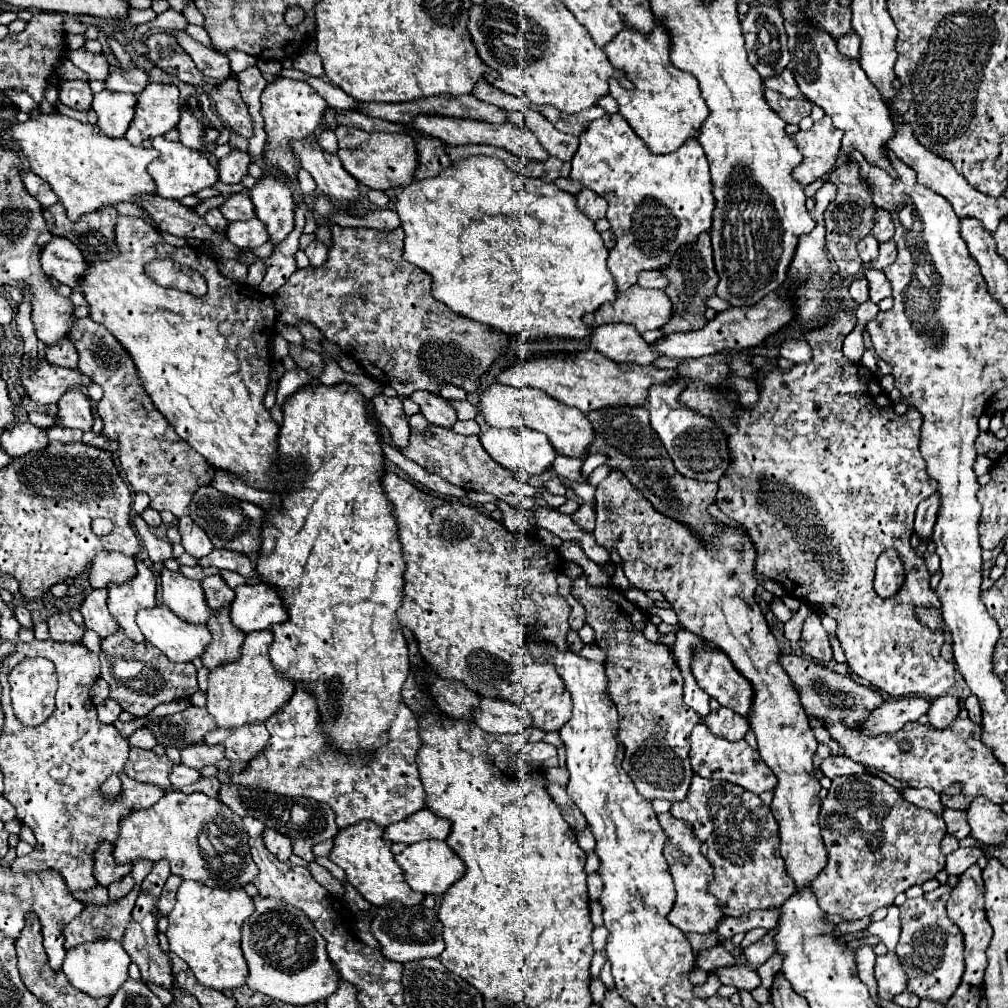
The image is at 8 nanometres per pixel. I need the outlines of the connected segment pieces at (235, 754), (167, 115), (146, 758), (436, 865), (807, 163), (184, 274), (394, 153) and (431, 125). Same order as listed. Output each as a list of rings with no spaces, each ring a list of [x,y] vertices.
[[[251,722],[243,724],[239,728],[217,728],[211,730],[209,736],[205,736],[205,744],[215,746],[221,744],[225,748],[225,756],[229,760],[251,760],[253,754],[259,752],[261,746],[265,746],[269,740],[269,732],[263,722]]]
[[[149,84],[145,92],[137,94],[137,108],[135,118],[125,134],[131,144],[141,146],[145,140],[153,140],[155,136],[163,136],[169,130],[175,130],[179,124],[179,92],[173,84]]]
[[[139,748],[129,750],[129,760],[125,764],[125,770],[129,776],[141,782],[155,784],[163,790],[171,788],[171,782],[169,782],[171,768],[173,764],[167,756],[157,756],[151,750],[139,750]]]
[[[425,840],[407,846],[401,854],[395,856],[395,860],[403,868],[407,884],[411,884],[413,890],[421,890],[423,894],[445,894],[447,888],[451,888],[465,874],[463,860],[445,842],[437,840]]]
[[[823,116],[819,122],[811,126],[811,130],[799,130],[793,140],[803,152],[803,164],[793,170],[793,178],[807,186],[819,178],[825,178],[839,156],[841,146],[841,130],[833,128],[829,116]]]
[[[159,258],[159,260],[149,262],[145,266],[145,272],[149,274],[149,278],[153,282],[167,286],[167,288],[185,290],[195,296],[203,296],[207,292],[205,278],[197,270],[181,266],[171,258]]]
[[[339,126],[335,128],[339,138],[339,158],[343,168],[363,186],[371,190],[387,192],[389,188],[403,188],[415,180],[417,170],[417,150],[415,140],[409,134],[383,134],[383,132],[363,132],[357,128]]]
[[[419,116],[413,122],[413,128],[439,138],[451,146],[463,146],[463,144],[491,144],[497,148],[503,148],[507,152],[517,154],[523,160],[547,160],[549,154],[545,154],[545,148],[539,144],[535,134],[529,128],[515,126],[515,124],[485,124],[485,122],[473,122],[473,120],[445,120],[443,116]]]

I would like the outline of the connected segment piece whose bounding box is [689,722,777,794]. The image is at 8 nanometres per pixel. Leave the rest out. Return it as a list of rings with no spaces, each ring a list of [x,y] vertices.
[[[699,722],[693,728],[689,742],[691,742],[689,758],[691,758],[691,766],[693,766],[695,774],[699,774],[703,778],[711,778],[711,780],[725,780],[725,782],[737,784],[753,794],[763,794],[777,786],[777,778],[771,772],[771,768],[761,760],[759,752],[753,750],[745,740],[739,740],[739,742],[723,740],[723,738],[715,736],[703,722]]]

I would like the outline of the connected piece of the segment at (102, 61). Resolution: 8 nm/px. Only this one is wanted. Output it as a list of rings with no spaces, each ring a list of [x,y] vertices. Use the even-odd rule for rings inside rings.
[[[85,48],[69,52],[69,60],[89,74],[89,80],[105,80],[109,76],[109,62],[103,54],[91,54]]]

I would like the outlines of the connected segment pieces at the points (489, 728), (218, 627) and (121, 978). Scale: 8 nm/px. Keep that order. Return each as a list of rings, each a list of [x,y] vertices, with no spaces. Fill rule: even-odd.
[[[485,700],[475,712],[475,724],[491,734],[517,734],[533,728],[533,718],[505,700]]]
[[[229,606],[215,610],[213,616],[209,618],[207,626],[209,626],[213,638],[201,656],[203,666],[207,666],[211,670],[219,664],[239,660],[239,650],[241,650],[245,634],[237,626],[233,626],[233,622],[229,618]]]
[[[93,940],[67,950],[67,956],[63,960],[63,972],[77,990],[93,998],[101,998],[101,996],[113,996],[119,990],[119,986],[129,978],[127,976],[129,964],[131,960],[119,940]]]

